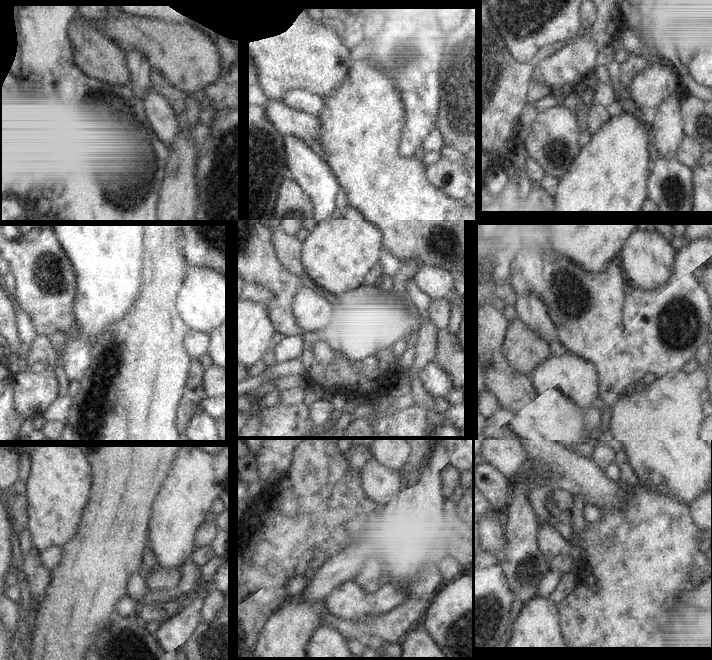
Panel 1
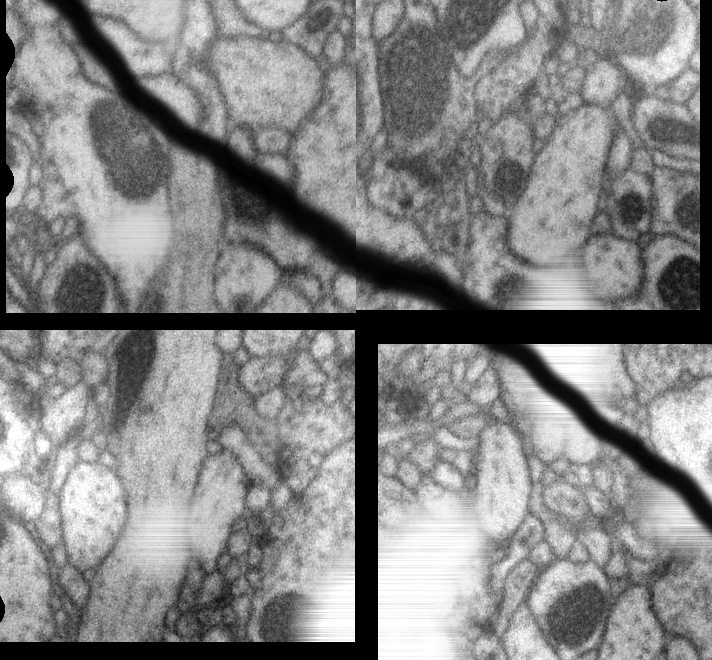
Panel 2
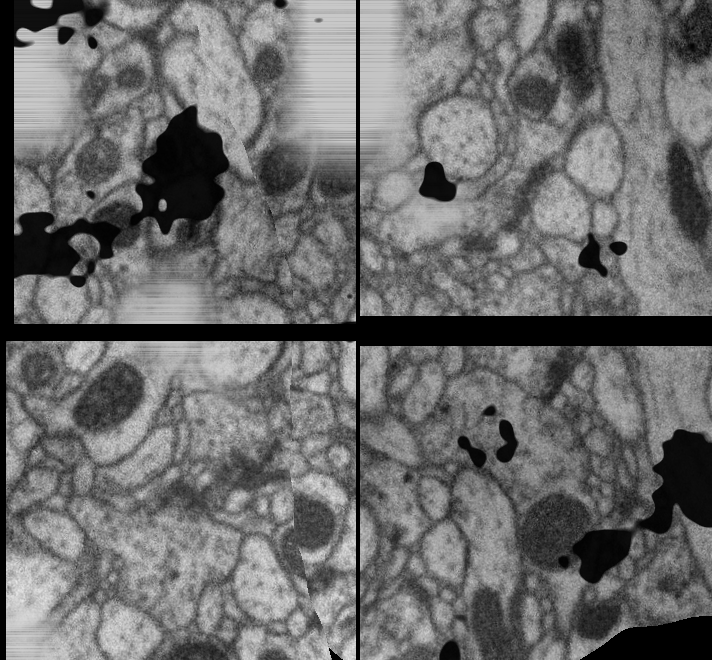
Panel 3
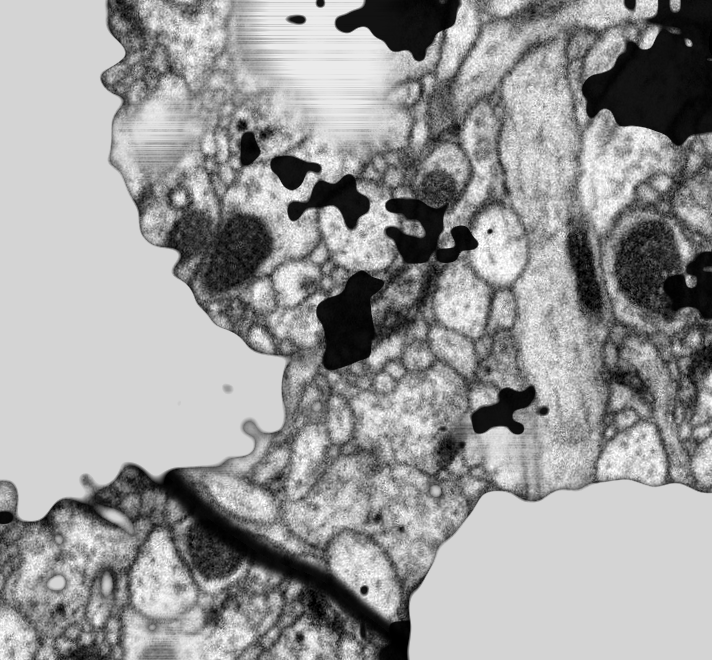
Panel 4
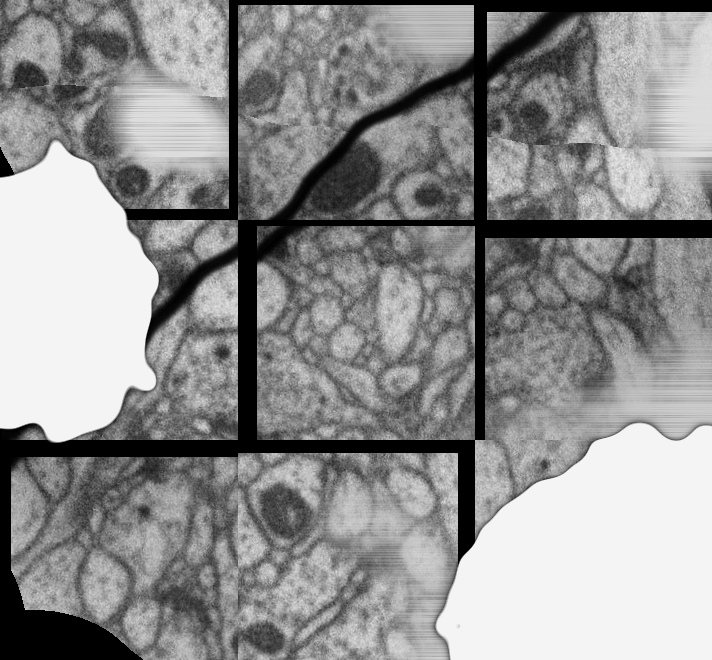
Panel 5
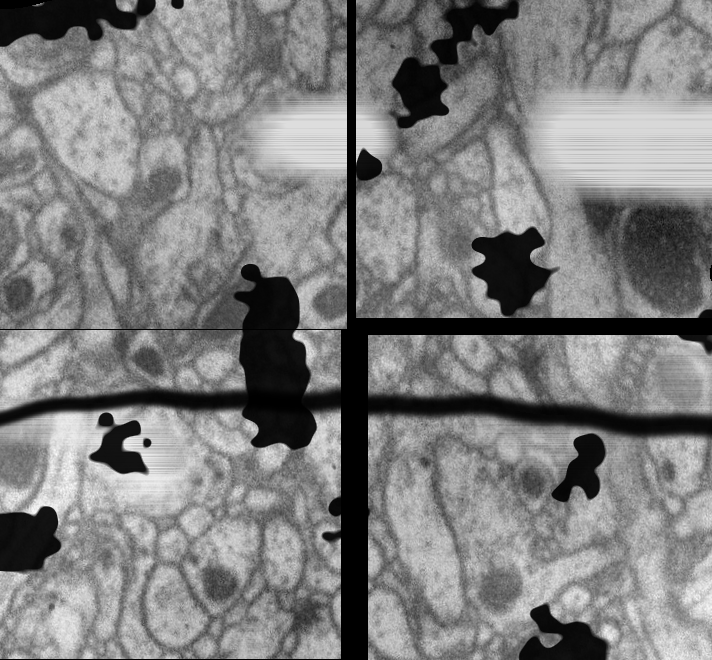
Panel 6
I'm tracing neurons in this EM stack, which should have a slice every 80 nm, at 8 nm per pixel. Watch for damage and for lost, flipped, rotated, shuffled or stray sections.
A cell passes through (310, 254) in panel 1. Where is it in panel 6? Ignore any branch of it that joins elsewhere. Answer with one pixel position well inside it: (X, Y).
(380, 218)

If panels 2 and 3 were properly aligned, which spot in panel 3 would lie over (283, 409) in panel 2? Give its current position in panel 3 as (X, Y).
(552, 295)

